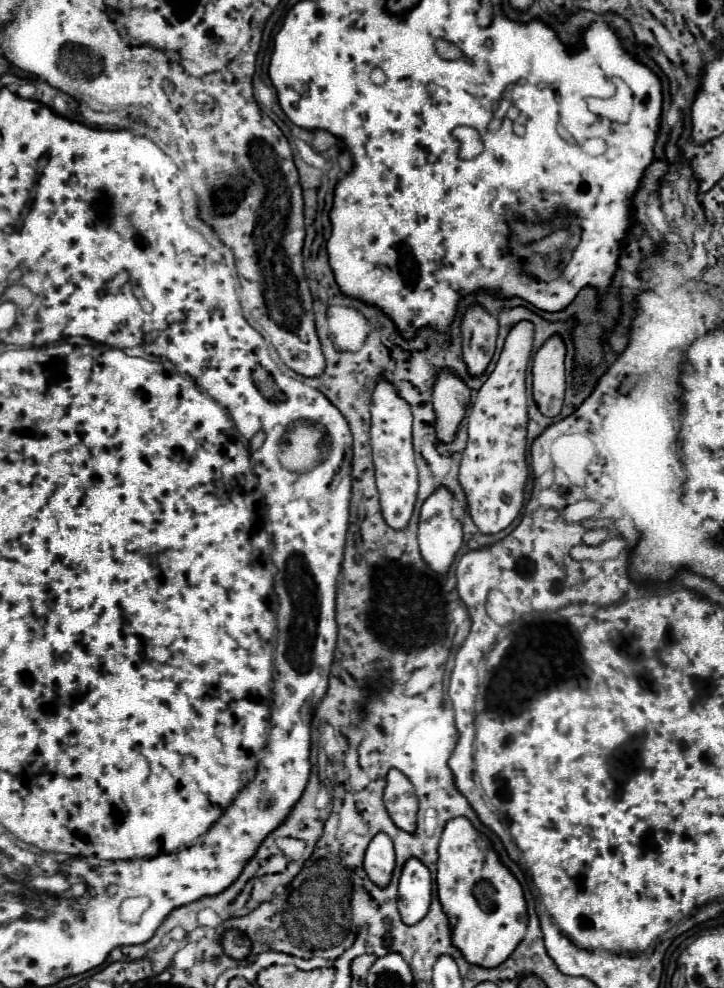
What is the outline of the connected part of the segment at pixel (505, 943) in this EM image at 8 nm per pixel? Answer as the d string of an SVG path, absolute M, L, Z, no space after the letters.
M467 818L447 822L439 842L437 896L445 914L457 920L451 926L453 946L469 964L497 968L525 936L527 908L521 884L499 862L499 856L491 848L481 848L477 840L479 834Z

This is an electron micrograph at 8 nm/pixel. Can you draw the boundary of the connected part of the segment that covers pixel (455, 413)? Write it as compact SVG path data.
M441 372L433 386L433 408L435 408L435 430L437 440L451 444L457 436L457 428L465 416L469 404L469 388L451 372Z

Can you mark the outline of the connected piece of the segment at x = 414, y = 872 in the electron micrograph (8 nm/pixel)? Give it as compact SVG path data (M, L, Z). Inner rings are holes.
M417 858L407 860L399 880L399 914L405 924L417 924L431 904L431 874Z

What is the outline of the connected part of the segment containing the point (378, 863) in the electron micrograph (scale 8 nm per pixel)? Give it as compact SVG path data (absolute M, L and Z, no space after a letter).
M377 834L371 840L371 844L365 852L363 868L375 886L385 888L391 882L393 868L395 868L395 850L393 850L393 842L387 834Z

